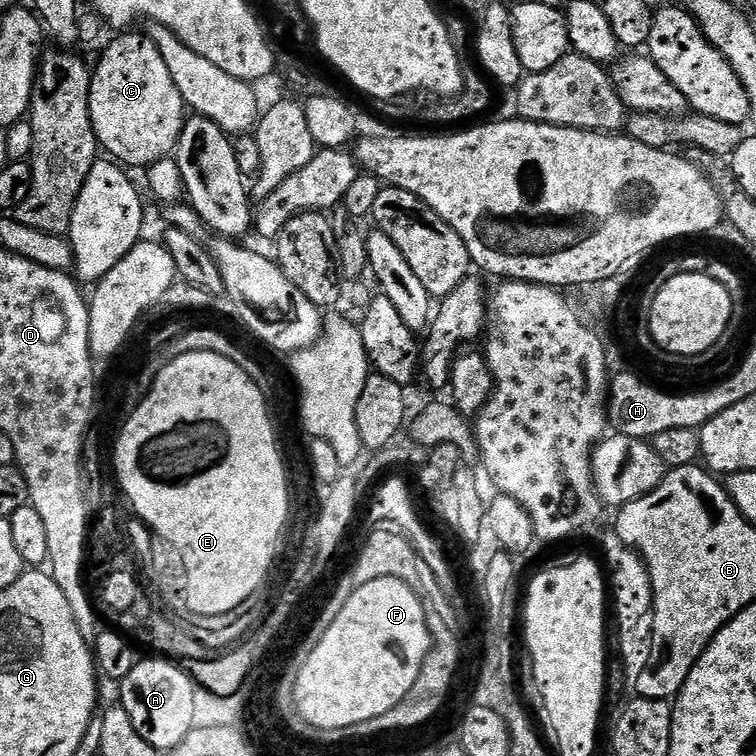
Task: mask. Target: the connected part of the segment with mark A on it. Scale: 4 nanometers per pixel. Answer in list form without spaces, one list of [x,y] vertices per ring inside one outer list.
[[[164,658],[155,659],[141,659],[134,666],[134,670],[130,670],[130,674],[119,685],[118,700],[124,705],[134,730],[138,730],[143,740],[150,742],[150,746],[157,750],[171,750],[179,746],[182,738],[186,738],[186,734],[190,734],[190,730],[197,723],[198,689],[183,667]]]

